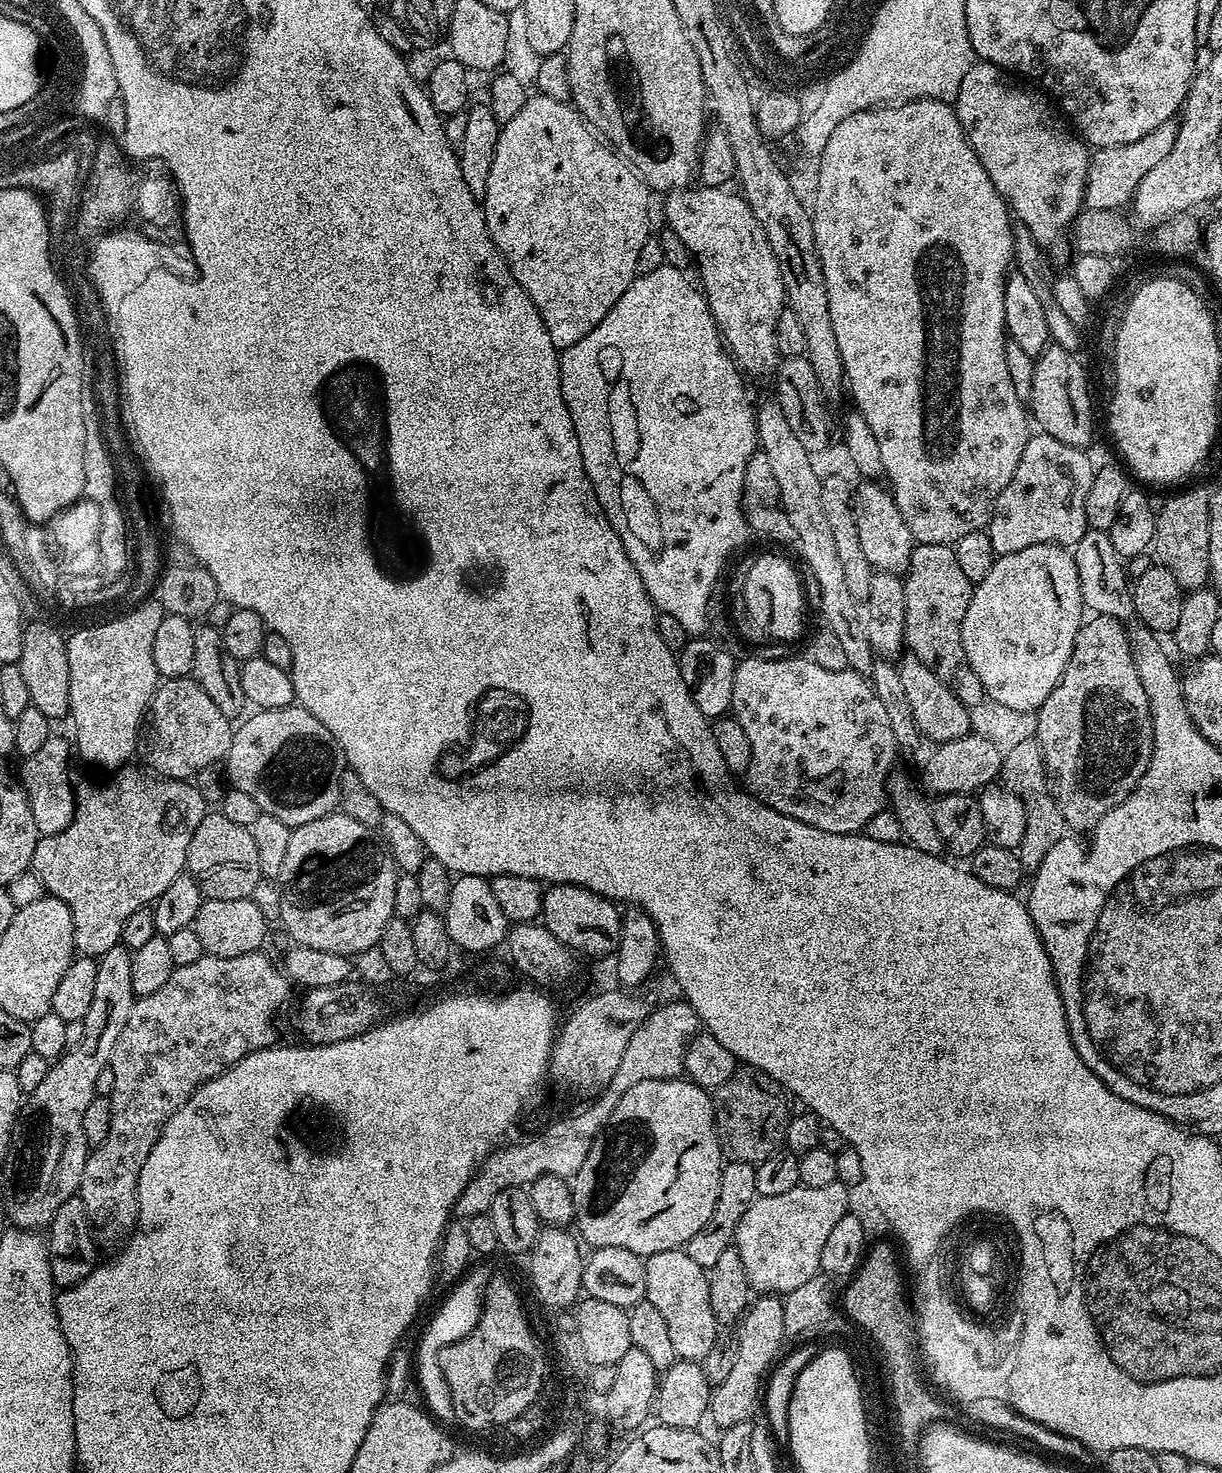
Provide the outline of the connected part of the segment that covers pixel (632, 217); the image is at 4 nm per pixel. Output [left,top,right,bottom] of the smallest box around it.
[482,94,650,349]

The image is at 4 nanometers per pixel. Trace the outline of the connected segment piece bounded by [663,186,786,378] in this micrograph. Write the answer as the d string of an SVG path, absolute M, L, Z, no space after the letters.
M689 186L667 193L663 223L686 242L694 264L700 267L699 283L737 368L748 378L771 377L778 368L776 319L786 308L782 274L758 218L743 195L728 191L732 190Z

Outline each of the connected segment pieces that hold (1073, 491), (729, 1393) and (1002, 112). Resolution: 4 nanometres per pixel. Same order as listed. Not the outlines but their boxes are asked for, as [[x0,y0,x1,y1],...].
[[986,435,1094,557],[708,1294,786,1430],[954,62,1090,260]]

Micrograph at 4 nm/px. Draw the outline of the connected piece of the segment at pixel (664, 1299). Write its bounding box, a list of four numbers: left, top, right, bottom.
[644,1248,718,1361]

